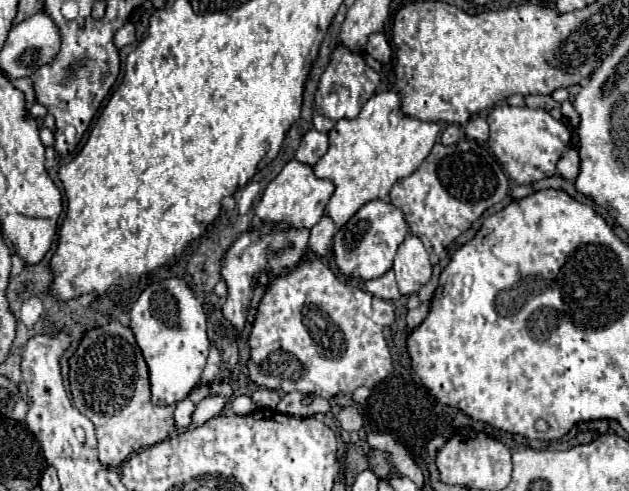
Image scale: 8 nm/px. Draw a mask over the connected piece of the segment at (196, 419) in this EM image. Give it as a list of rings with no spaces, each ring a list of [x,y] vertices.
[[[207,396],[205,400],[201,400],[197,404],[197,410],[193,414],[193,422],[191,422],[191,428],[197,428],[201,424],[205,424],[209,418],[213,416],[219,416],[219,412],[223,410],[223,406],[227,404],[227,396]]]

